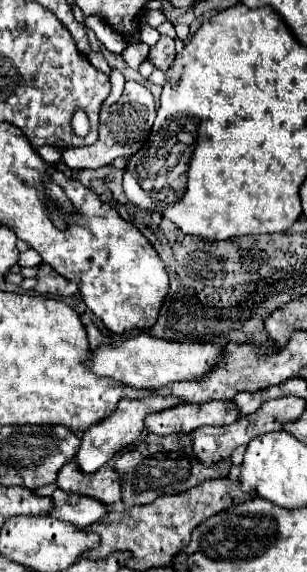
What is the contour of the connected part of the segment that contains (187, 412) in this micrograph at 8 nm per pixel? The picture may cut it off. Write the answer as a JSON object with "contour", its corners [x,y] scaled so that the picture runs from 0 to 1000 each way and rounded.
{"contour":[[[671,701],[651,708],[599,705],[534,715],[502,726],[476,726],[469,747],[508,760],[619,757],[658,743],[730,743],[762,740],[782,729],[775,715],[749,701]]]}

